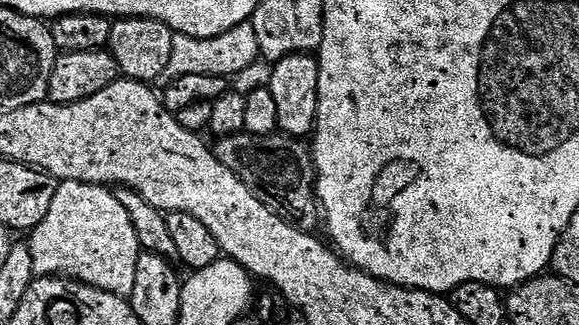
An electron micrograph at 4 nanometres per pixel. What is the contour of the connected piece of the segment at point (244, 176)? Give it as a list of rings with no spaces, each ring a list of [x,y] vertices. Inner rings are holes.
[[[235,136],[233,138],[220,138],[213,143],[214,155],[237,176],[243,184],[250,189],[252,196],[260,200],[268,209],[285,218],[287,222],[297,223],[298,202],[305,198],[313,199],[316,194],[316,186],[313,181],[298,182],[302,174],[308,176],[314,174],[312,154],[305,145],[300,144],[299,139],[285,136],[271,136],[268,138],[256,138],[253,136]]]

